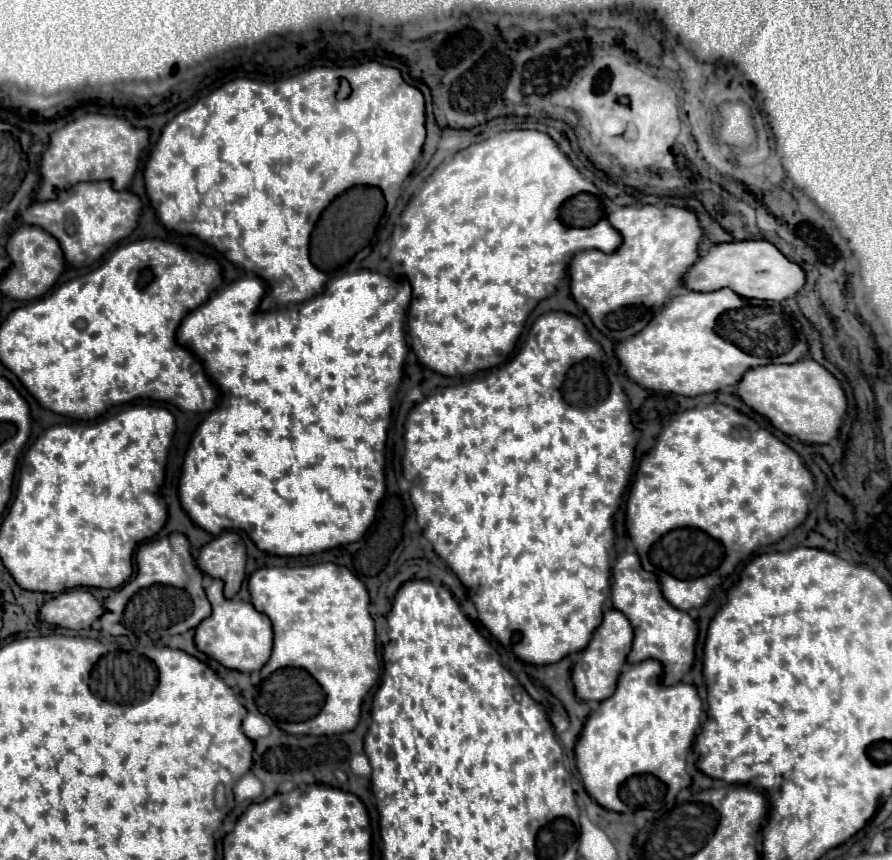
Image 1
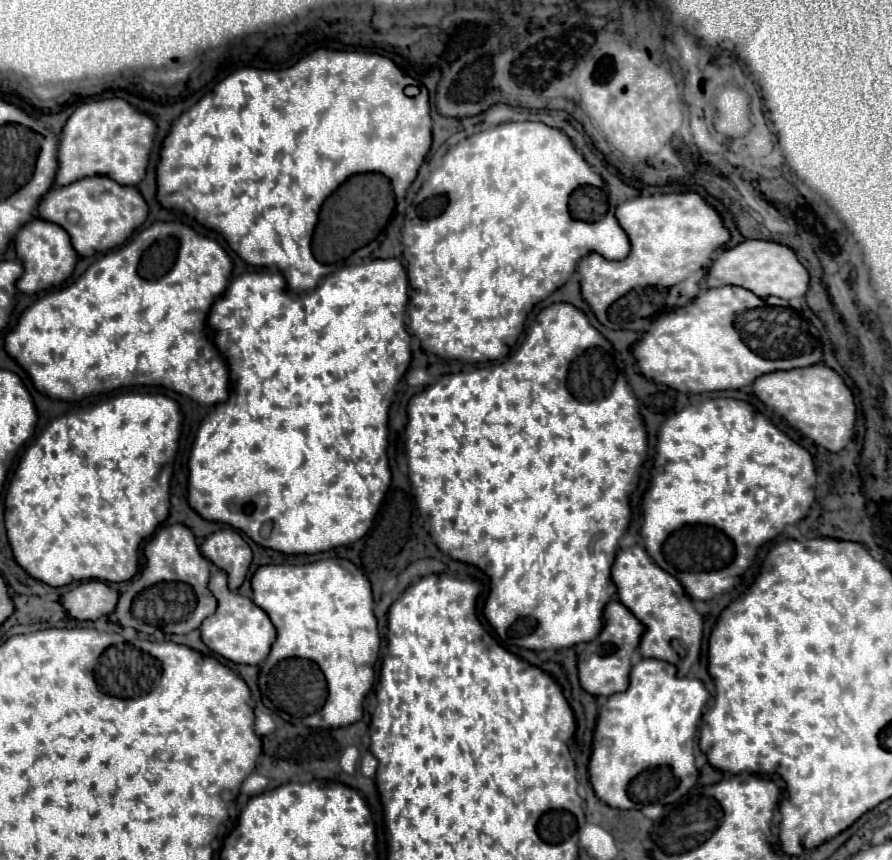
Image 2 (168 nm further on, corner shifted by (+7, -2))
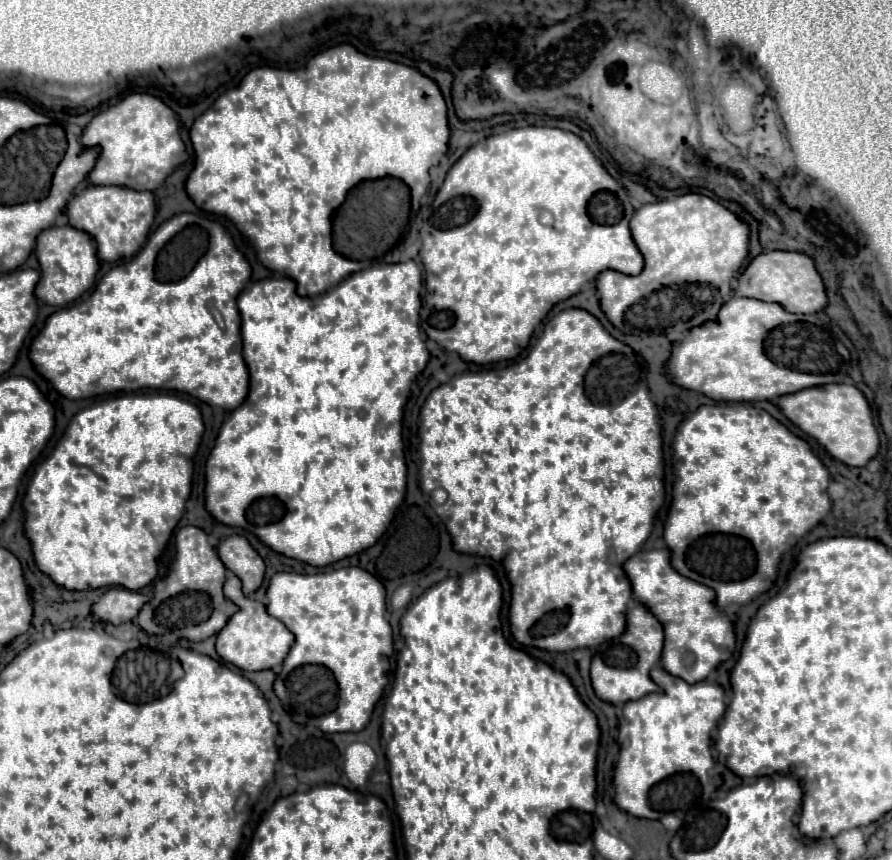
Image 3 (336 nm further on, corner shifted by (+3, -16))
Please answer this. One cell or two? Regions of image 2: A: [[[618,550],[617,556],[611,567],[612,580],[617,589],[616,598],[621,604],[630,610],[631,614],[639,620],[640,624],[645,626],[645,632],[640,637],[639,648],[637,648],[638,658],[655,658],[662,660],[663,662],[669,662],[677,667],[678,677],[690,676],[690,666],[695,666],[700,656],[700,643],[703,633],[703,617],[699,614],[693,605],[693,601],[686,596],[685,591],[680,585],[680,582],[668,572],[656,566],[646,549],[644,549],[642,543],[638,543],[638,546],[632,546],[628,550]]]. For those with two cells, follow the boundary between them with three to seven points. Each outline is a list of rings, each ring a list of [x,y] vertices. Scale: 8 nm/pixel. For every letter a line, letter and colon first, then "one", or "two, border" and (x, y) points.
A: one

